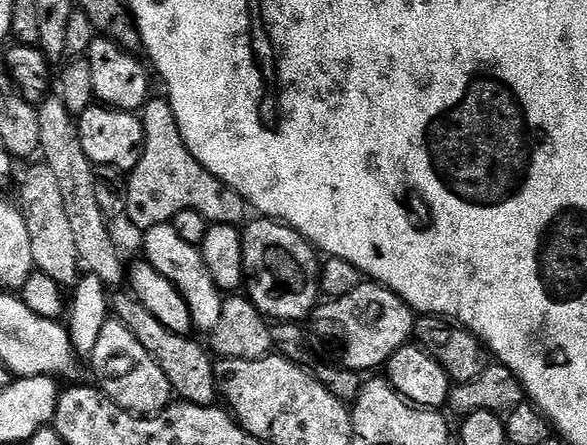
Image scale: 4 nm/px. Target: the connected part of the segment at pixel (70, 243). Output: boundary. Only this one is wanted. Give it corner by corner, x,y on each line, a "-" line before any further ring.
37,163
34,169
25,173
21,181
21,214
27,223
27,235
31,235
31,255
36,272
55,279
62,287
73,287
82,276
79,251
75,247
75,238
67,219
67,210
63,208
63,194
59,192
59,182
55,175
43,163

